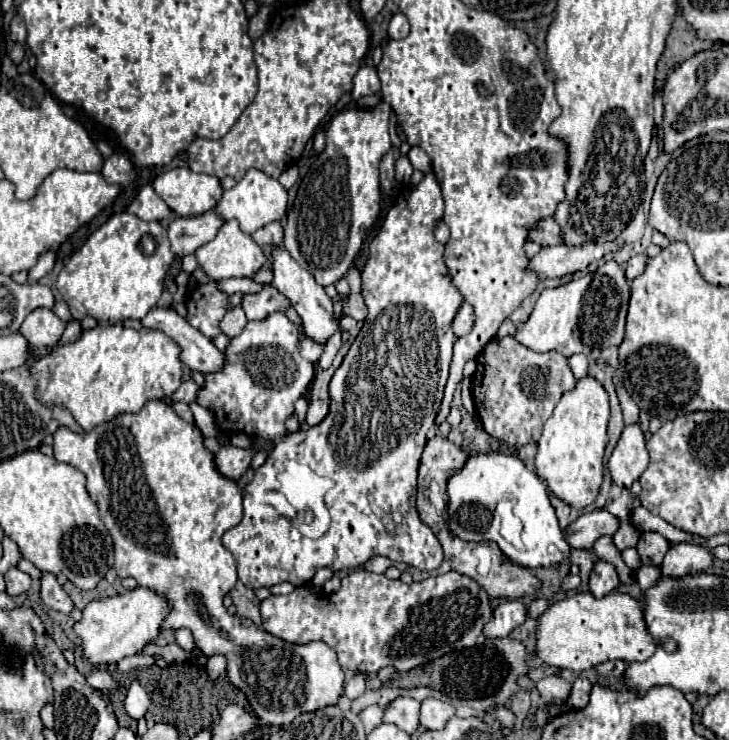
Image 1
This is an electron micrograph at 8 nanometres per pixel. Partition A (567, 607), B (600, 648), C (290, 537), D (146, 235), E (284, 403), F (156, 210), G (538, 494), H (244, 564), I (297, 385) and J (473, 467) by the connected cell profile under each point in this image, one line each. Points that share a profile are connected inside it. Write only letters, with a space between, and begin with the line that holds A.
A B
C H
D
E I
F
G J

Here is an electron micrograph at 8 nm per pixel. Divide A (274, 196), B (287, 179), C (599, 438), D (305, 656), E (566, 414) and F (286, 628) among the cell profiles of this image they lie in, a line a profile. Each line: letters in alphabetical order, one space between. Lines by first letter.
A
B
C E
D
F

